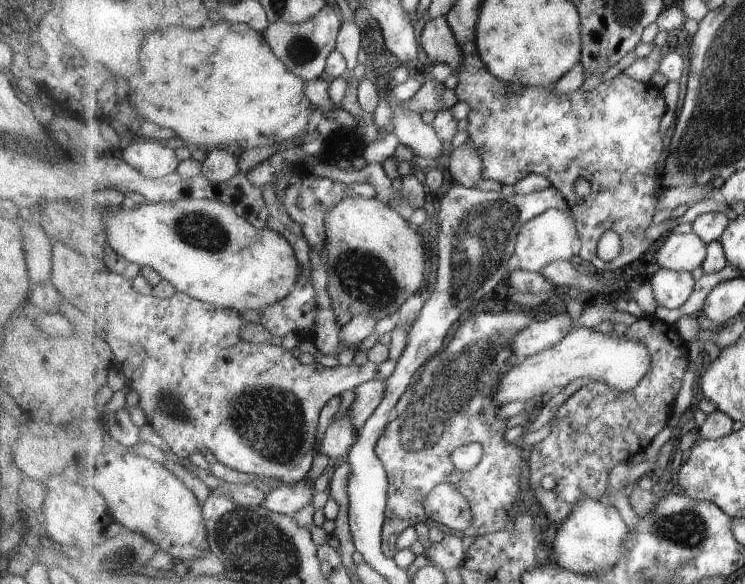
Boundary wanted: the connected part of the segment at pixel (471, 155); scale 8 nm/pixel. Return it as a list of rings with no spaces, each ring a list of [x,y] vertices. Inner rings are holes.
[[[464,143],[452,153],[450,170],[458,184],[474,187],[485,181],[484,159],[479,148]]]

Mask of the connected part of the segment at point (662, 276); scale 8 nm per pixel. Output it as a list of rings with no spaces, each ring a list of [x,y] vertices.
[[[659,268],[650,284],[658,306],[682,308],[692,298],[698,282],[691,273]]]

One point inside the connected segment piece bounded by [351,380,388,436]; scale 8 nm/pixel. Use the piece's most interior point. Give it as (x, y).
(369, 395)

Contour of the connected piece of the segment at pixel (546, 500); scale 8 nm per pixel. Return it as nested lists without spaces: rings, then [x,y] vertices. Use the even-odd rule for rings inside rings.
[[[654,314],[638,318],[633,325],[628,327],[626,334],[645,342],[650,347],[653,367],[648,376],[638,388],[628,392],[622,392],[611,385],[598,382],[583,386],[564,402],[553,419],[554,426],[551,434],[535,445],[531,453],[530,484],[543,509],[543,516],[548,518],[550,526],[554,529],[569,518],[576,505],[584,498],[592,497],[604,501],[608,495],[612,471],[620,463],[625,463],[636,454],[648,450],[650,444],[656,440],[656,436],[670,424],[676,398],[682,390],[684,376],[690,366],[688,342],[684,340],[675,323],[664,322]]]

